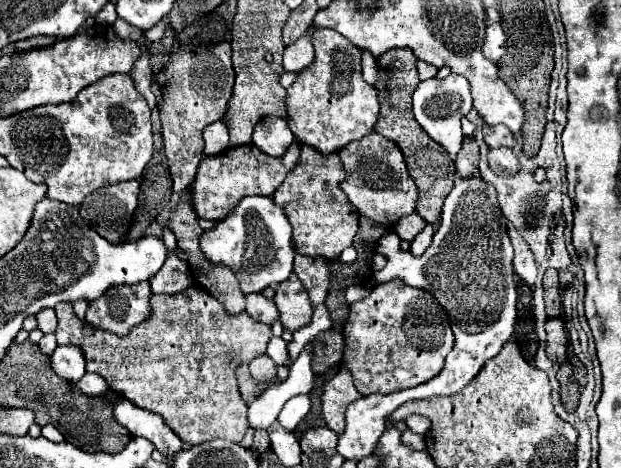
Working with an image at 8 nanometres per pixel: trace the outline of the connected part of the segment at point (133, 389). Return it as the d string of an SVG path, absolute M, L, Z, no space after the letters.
M186 288L180 294L152 294L150 298L150 316L136 324L126 336L116 336L100 328L92 328L94 336L86 336L84 328L90 326L86 320L80 320L72 304L60 302L56 304L58 328L56 338L58 344L74 344L80 346L86 358L86 372L96 372L108 380L110 388L118 394L124 394L132 404L152 410L164 418L164 422L172 428L176 436L180 436L186 444L204 444L216 438L226 438L232 442L240 442L250 428L248 422L248 406L238 392L236 368L240 364L248 364L260 354L266 354L266 346L272 338L270 326L252 320L246 312L244 316L224 316L224 308L220 302L200 288Z

